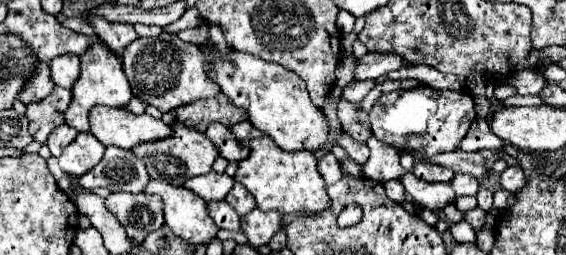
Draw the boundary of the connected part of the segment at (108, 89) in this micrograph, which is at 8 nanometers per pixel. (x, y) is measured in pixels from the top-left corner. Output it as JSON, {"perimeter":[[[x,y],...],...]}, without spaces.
{"perimeter":[[[105,44],[91,46],[81,56],[81,76],[73,86],[73,102],[69,104],[65,112],[65,124],[73,126],[79,132],[89,132],[89,110],[93,106],[113,106],[113,108],[125,108],[131,100],[131,88],[127,84],[127,78],[123,74],[121,58],[113,56]]]}

